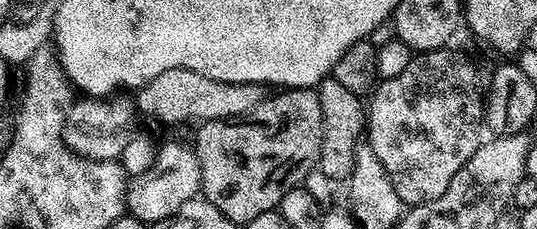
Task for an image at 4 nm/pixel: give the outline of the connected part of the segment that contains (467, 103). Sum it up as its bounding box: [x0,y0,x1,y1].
[366,48,486,207]

